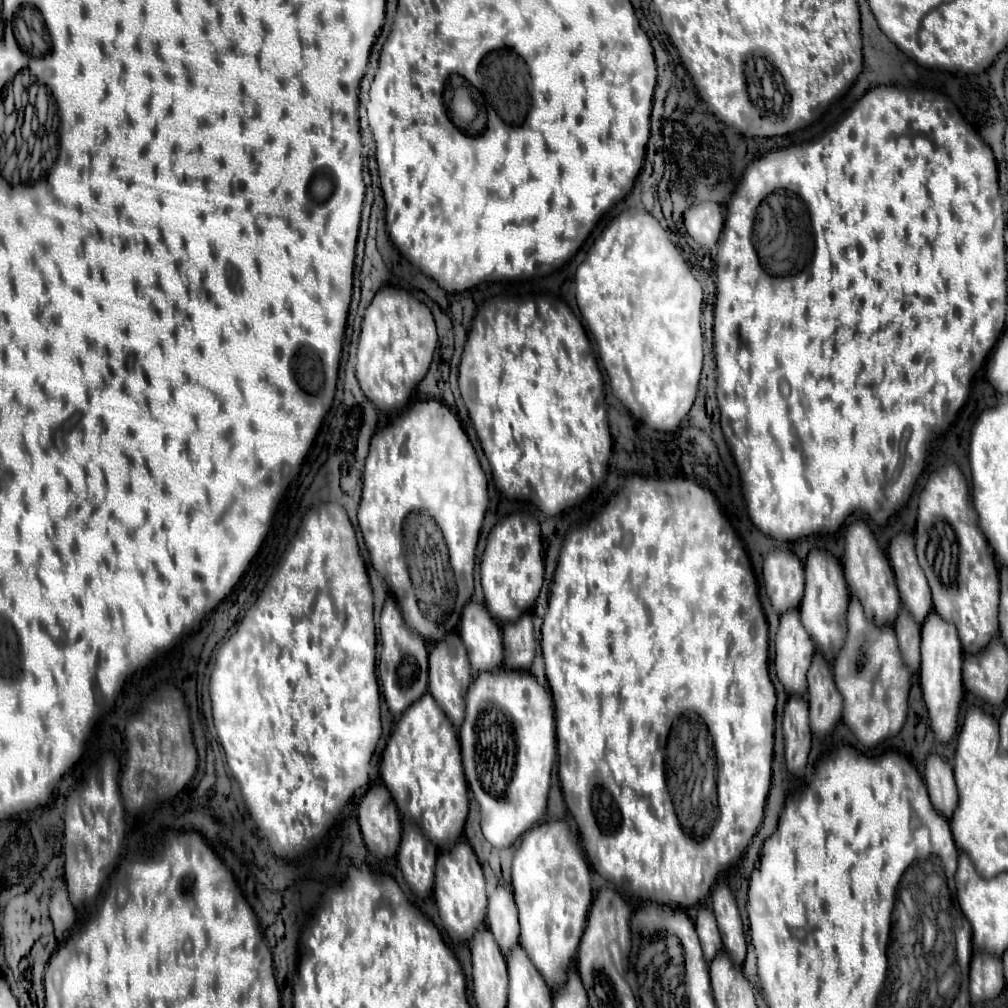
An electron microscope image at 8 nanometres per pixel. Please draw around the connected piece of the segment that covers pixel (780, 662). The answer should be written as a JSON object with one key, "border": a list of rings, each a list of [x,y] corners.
{"border":[[[785,612],[775,638],[775,672],[791,696],[807,694],[805,680],[813,654],[815,646],[801,624],[799,612]]]}

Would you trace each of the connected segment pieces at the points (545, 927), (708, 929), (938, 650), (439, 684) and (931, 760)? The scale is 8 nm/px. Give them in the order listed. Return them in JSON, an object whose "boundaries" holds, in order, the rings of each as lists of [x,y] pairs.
{"boundaries":[[[[531,828],[525,832],[515,858],[513,858],[513,896],[519,910],[521,924],[521,948],[533,960],[535,968],[545,976],[549,988],[557,990],[567,980],[567,972],[573,964],[579,940],[585,930],[587,910],[591,906],[591,868],[583,856],[579,840],[571,834],[569,828]]],[[[701,906],[697,910],[697,918],[695,918],[695,928],[701,940],[701,948],[703,948],[703,958],[705,962],[711,962],[715,958],[715,954],[721,950],[721,936],[719,936],[719,928],[715,922],[713,912],[707,906]]],[[[935,612],[929,614],[925,624],[921,626],[921,690],[925,708],[929,714],[929,724],[935,734],[935,740],[941,744],[949,744],[957,730],[959,708],[963,700],[963,682],[961,682],[961,664],[963,650],[953,624],[941,620]]],[[[449,634],[443,642],[437,642],[429,650],[429,692],[437,700],[439,708],[451,720],[455,730],[461,728],[461,720],[465,718],[465,692],[473,680],[465,646],[457,634]]],[[[931,754],[927,758],[925,784],[933,808],[937,808],[941,816],[951,820],[957,808],[957,786],[953,780],[953,768],[947,762],[943,762],[937,754]]]]}

